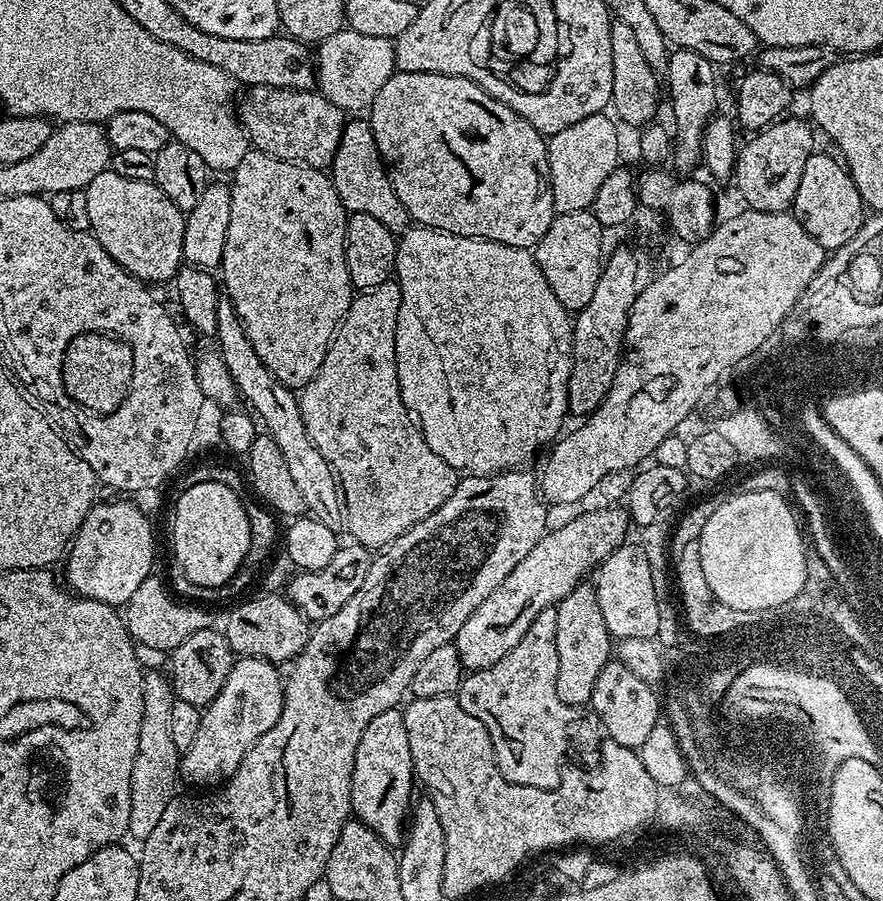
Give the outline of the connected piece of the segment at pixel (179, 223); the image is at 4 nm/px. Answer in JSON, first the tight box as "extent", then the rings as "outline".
{"extent":[83,170,186,286],"outline":[[[105,170],[83,191],[90,214],[90,231],[118,266],[149,286],[175,281],[184,258],[182,238],[186,216],[162,194],[155,182],[134,182]]]}

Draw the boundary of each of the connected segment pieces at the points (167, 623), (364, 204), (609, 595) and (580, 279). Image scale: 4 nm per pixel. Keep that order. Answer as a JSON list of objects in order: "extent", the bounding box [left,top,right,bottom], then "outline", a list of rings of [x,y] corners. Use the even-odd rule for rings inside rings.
[{"extent":[122,576,210,654],"outline":[[[148,576],[146,582],[142,582],[138,590],[134,590],[134,598],[123,605],[122,615],[124,625],[128,627],[128,633],[136,644],[154,646],[168,654],[182,642],[186,642],[190,634],[198,634],[198,630],[209,627],[210,620],[203,612],[203,607],[192,602],[181,602],[170,591],[169,585],[163,579],[160,581],[158,576]]]},{"extent":[330,118,410,234],"outline":[[[352,118],[345,123],[342,142],[330,165],[330,179],[342,206],[350,214],[371,214],[386,230],[403,234],[410,227],[410,217],[406,206],[398,198],[392,185],[389,169],[374,142],[372,125],[364,118]],[[360,119],[360,120],[356,120]]]},{"extent":[594,547,662,640],"outline":[[[628,547],[615,548],[600,563],[595,573],[596,580],[594,579],[596,597],[602,606],[603,617],[606,618],[606,624],[613,637],[620,640],[630,638],[650,640],[660,635],[662,597],[655,590],[654,574],[643,547]]]},{"extent":[534,210,606,314],"outline":[[[590,210],[583,212],[562,212],[553,215],[550,230],[542,234],[542,238],[534,249],[534,255],[542,274],[546,274],[546,282],[550,282],[550,290],[554,290],[554,298],[562,302],[569,314],[581,312],[594,298],[594,289],[598,287],[601,267],[606,259],[604,248],[606,229],[594,218]]]}]

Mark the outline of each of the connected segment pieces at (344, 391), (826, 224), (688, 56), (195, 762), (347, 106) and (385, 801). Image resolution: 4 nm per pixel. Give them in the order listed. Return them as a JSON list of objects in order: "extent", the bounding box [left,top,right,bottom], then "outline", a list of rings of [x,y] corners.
[{"extent":[298,282,458,550],"outline":[[[389,282],[377,288],[361,291],[353,299],[351,306],[348,307],[348,313],[344,316],[344,320],[340,323],[339,328],[336,329],[332,345],[328,348],[328,353],[318,370],[318,374],[303,388],[298,396],[302,422],[306,422],[306,434],[310,434],[314,446],[318,446],[322,458],[326,458],[326,462],[332,467],[332,473],[336,475],[336,483],[340,486],[347,531],[352,531],[351,539],[355,543],[363,544],[369,550],[380,550],[387,545],[396,543],[399,536],[406,534],[415,524],[422,522],[430,514],[434,514],[434,510],[441,508],[446,502],[446,498],[450,498],[450,494],[454,494],[458,483],[456,469],[450,467],[446,462],[442,462],[442,458],[438,458],[438,454],[434,454],[434,450],[430,450],[426,438],[420,433],[419,424],[416,423],[412,413],[408,411],[407,406],[402,402],[402,394],[398,386],[396,355],[394,354],[398,310],[401,306],[402,294],[400,293],[399,284],[395,282]]]},{"extent":[790,151,866,250],"outline":[[[813,151],[812,156],[806,158],[806,167],[798,182],[798,194],[794,194],[790,211],[802,230],[806,230],[806,234],[810,234],[810,238],[814,238],[818,246],[825,250],[835,250],[846,246],[846,242],[850,242],[854,234],[862,230],[866,205],[847,167],[835,155],[827,156],[820,151]]]},{"extent":[666,48,717,168],"outline":[[[676,48],[669,51],[668,54],[668,70],[666,73],[666,94],[672,98],[672,120],[676,123],[674,127],[674,143],[672,146],[671,163],[677,164],[680,168],[692,168],[695,164],[699,165],[702,160],[702,140],[704,131],[708,125],[708,121],[717,115],[716,108],[716,72],[717,65],[711,64],[706,58],[702,58],[702,54],[698,54],[694,50],[686,50],[685,48]]]},{"extent":[179,656,285,786],"outline":[[[242,656],[233,663],[218,698],[203,709],[194,746],[180,757],[179,775],[183,779],[185,776],[192,784],[216,786],[236,773],[254,742],[258,742],[282,714],[285,681],[280,672],[277,665],[262,658]]]},{"extent":[316,28,396,114],"outline":[[[349,28],[340,29],[338,34],[331,35],[330,38],[323,41],[318,46],[317,49],[318,54],[316,53],[316,69],[317,69],[317,85],[321,95],[327,97],[328,100],[334,102],[335,105],[338,105],[345,112],[349,112],[352,114],[356,114],[359,108],[367,109],[373,102],[374,98],[378,94],[378,90],[382,90],[382,86],[386,86],[386,82],[389,78],[392,77],[393,72],[396,71],[396,45],[391,40],[387,40],[386,38],[370,38],[367,34],[358,34]]]},{"extent":[352,707,414,846],"outline":[[[399,707],[386,710],[366,726],[362,742],[358,742],[358,754],[354,758],[352,775],[352,812],[374,834],[378,834],[390,846],[403,845],[406,825],[414,807],[414,773],[410,758],[410,738],[406,738],[406,722]]]}]

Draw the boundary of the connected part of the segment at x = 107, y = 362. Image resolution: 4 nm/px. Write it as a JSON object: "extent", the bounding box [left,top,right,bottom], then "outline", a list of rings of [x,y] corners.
{"extent":[63,332,133,415],"outline":[[[87,332],[71,339],[63,355],[63,388],[80,408],[93,415],[108,415],[128,396],[133,380],[133,351],[120,337]]]}

